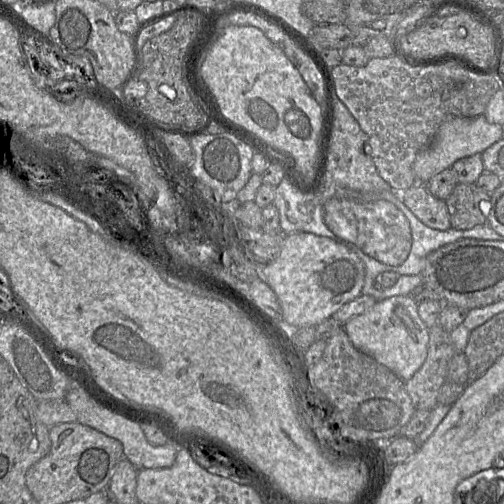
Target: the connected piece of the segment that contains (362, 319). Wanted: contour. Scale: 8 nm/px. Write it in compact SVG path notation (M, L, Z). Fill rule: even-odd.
M411 295L377 301L367 312L343 324L353 346L374 358L406 382L420 369L427 357L429 332L420 318L417 302Z

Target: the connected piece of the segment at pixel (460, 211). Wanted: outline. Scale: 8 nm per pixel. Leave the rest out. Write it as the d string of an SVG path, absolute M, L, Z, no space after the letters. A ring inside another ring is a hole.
M458 183L445 200L451 226L458 230L469 230L487 224L490 195L476 184Z

